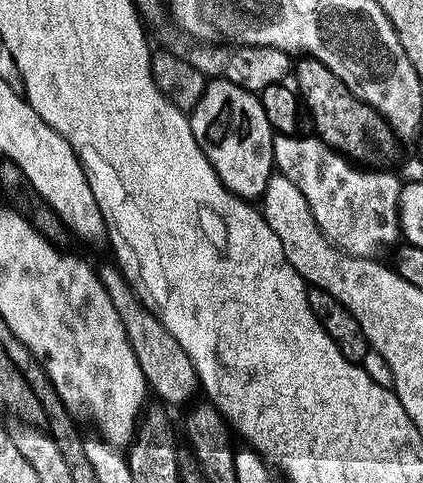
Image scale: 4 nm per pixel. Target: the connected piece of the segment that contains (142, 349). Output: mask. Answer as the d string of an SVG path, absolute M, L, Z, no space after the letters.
M126 315L123 316L122 322L132 343L132 351L136 351L136 361L144 371L144 379L152 390L153 396L155 393L158 396L155 398L163 402L175 401L178 405L184 405L183 407L189 406L199 396L200 386L198 372L196 367L192 367L192 359L188 359L188 351L184 351L184 347L180 347L180 343L172 339L172 335L162 326L158 316L129 317Z

